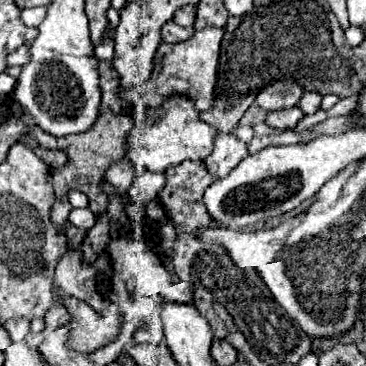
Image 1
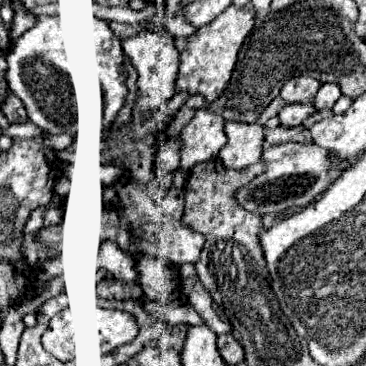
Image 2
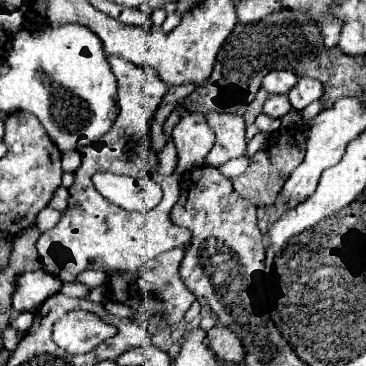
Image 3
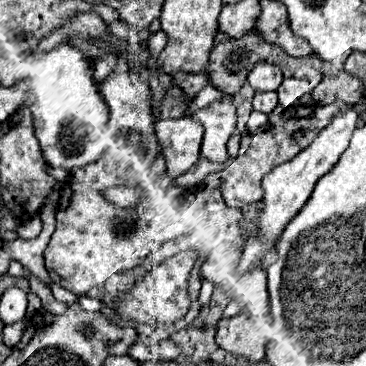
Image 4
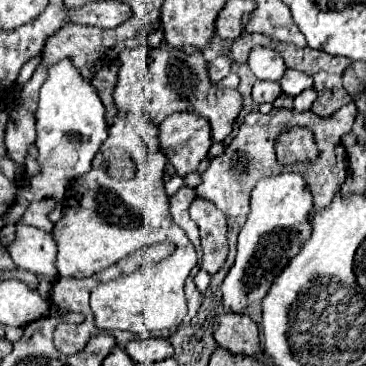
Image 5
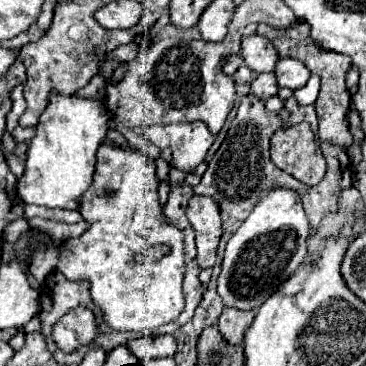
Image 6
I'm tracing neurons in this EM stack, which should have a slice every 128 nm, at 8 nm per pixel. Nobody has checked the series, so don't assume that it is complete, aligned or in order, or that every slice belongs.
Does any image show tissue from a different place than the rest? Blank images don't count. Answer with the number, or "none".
none

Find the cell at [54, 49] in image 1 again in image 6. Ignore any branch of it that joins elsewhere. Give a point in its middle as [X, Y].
[59, 168]

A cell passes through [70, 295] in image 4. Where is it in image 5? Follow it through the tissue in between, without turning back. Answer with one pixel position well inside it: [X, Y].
[38, 214]

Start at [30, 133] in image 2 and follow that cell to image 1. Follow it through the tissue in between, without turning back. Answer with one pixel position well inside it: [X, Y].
[90, 153]

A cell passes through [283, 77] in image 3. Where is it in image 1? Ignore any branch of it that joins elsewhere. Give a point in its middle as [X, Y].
[281, 96]

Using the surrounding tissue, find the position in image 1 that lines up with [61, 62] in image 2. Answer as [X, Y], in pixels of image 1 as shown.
[66, 65]

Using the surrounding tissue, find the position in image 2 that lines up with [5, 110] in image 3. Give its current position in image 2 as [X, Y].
[1, 110]

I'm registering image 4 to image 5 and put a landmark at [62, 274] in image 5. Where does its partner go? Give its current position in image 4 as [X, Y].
[59, 283]

